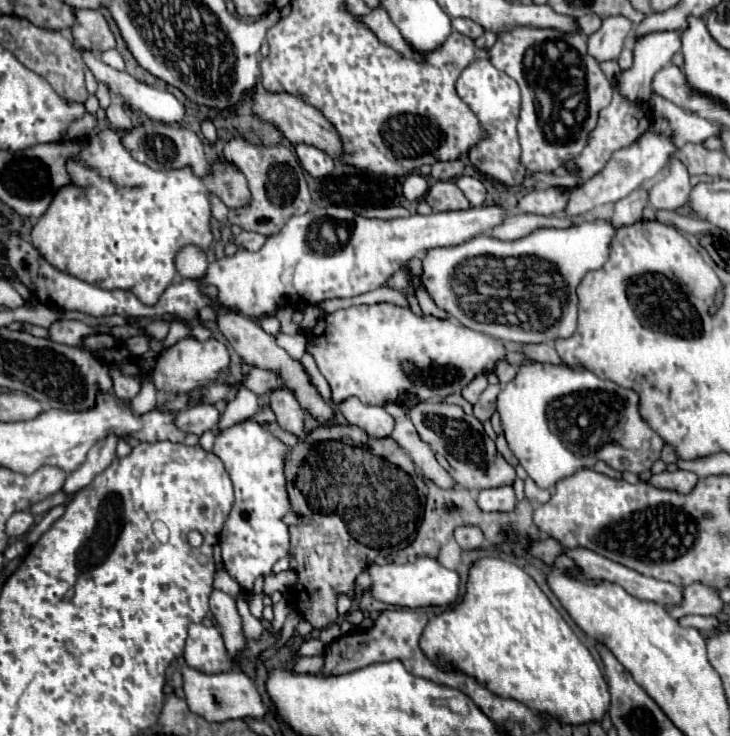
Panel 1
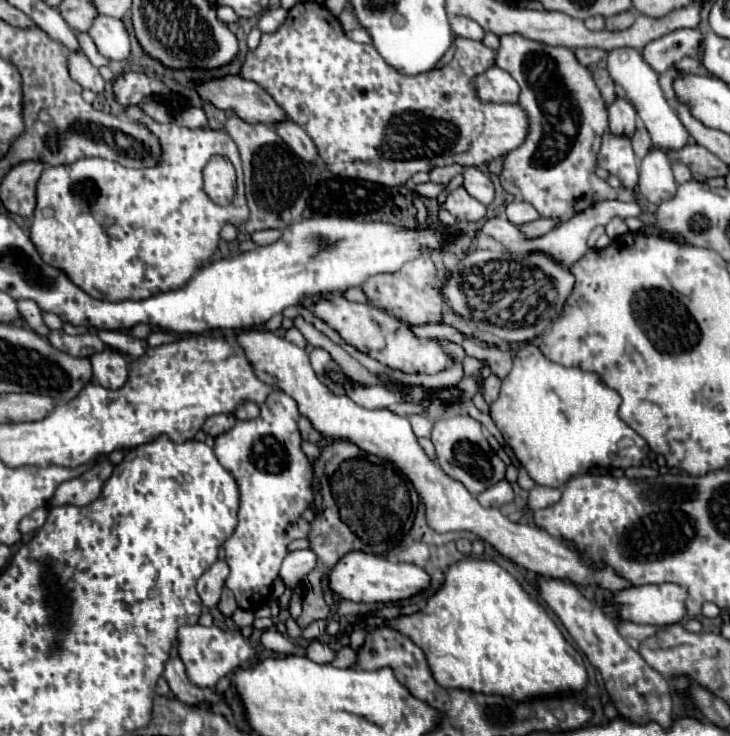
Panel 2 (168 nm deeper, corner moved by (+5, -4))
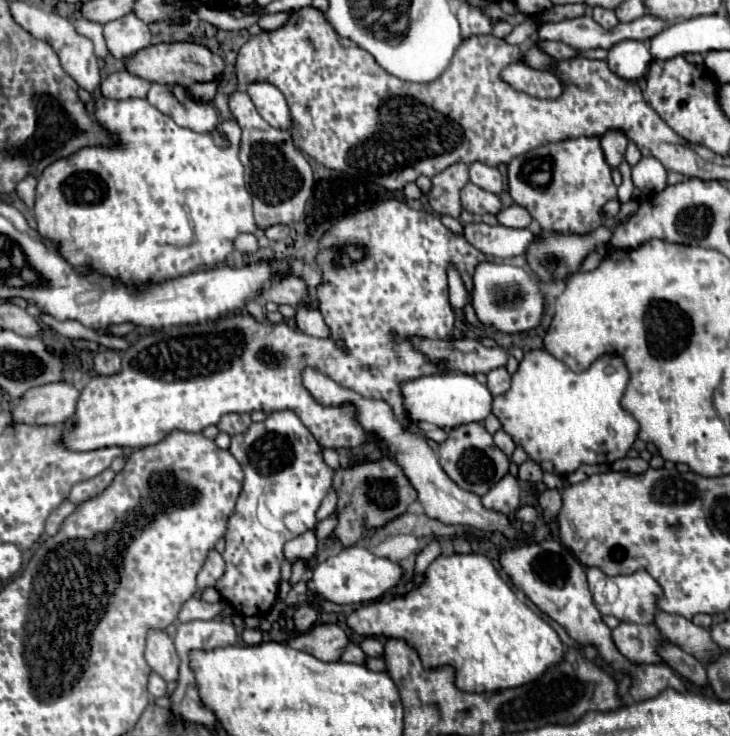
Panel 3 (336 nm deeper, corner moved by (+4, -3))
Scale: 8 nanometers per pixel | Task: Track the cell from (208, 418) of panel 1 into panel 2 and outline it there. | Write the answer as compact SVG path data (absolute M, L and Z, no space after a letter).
M221 413L221 415L215 415L215 417L207 417L207 421L203 423L203 431L205 431L207 435L217 437L219 433L231 429L233 425L235 425L235 417Z

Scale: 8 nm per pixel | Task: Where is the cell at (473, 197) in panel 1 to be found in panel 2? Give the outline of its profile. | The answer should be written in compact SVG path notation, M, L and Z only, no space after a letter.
M467 167L463 175L465 175L463 189L467 189L467 193L471 193L471 197L475 197L479 203L489 205L493 201L493 195L495 195L489 175L477 167Z

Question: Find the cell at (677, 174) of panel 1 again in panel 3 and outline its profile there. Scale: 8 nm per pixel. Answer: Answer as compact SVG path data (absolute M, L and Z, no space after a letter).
M652 156L632 166L632 182L644 196L654 196L666 188L666 168Z

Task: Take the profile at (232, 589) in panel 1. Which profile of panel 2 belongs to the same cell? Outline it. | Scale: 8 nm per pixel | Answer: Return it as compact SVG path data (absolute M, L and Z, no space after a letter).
M225 589L223 591L223 595L221 595L221 601L219 601L219 607L217 607L223 615L233 615L233 611L237 609L237 603L235 603L235 597L233 597L233 593L229 591L229 589Z

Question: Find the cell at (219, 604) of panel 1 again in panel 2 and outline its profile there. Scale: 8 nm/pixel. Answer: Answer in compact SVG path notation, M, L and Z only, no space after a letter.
M215 561L197 581L197 593L205 609L217 609L221 591L225 587L225 579L229 575L229 567L225 561Z

